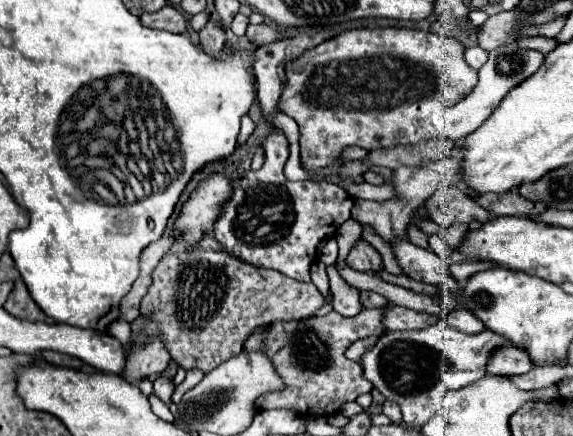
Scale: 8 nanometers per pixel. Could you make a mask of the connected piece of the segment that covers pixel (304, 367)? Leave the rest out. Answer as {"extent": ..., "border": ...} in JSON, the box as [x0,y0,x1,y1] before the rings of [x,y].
{"extent":[244,308,388,416],"border":[[[382,308],[360,312],[354,318],[342,318],[332,310],[322,318],[274,322],[270,324],[270,330],[252,334],[244,348],[266,348],[274,360],[274,366],[278,368],[278,374],[286,380],[286,390],[258,398],[258,410],[286,408],[306,416],[330,416],[338,414],[342,404],[370,392],[372,384],[364,378],[362,366],[348,360],[344,352],[360,338],[382,336],[388,332],[382,324],[382,316]]]}

